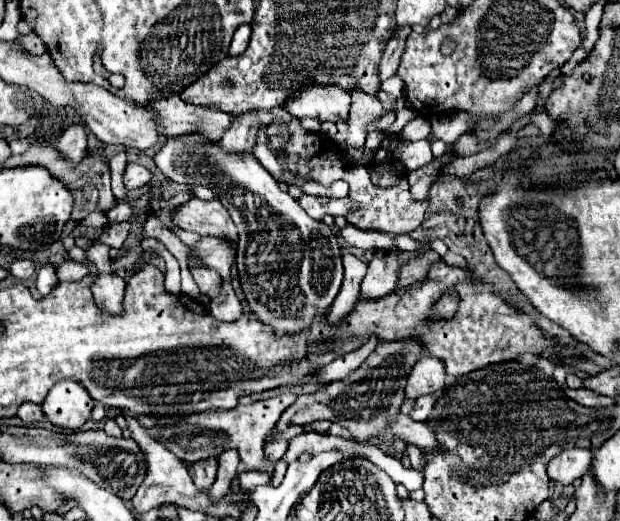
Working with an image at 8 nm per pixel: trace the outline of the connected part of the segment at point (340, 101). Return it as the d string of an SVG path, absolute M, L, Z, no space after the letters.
M311 85L311 89L303 89L295 101L287 101L287 111L297 117L311 117L317 121L345 121L349 119L351 95L343 93L343 89L335 89L335 85L327 85L319 89L319 85Z

